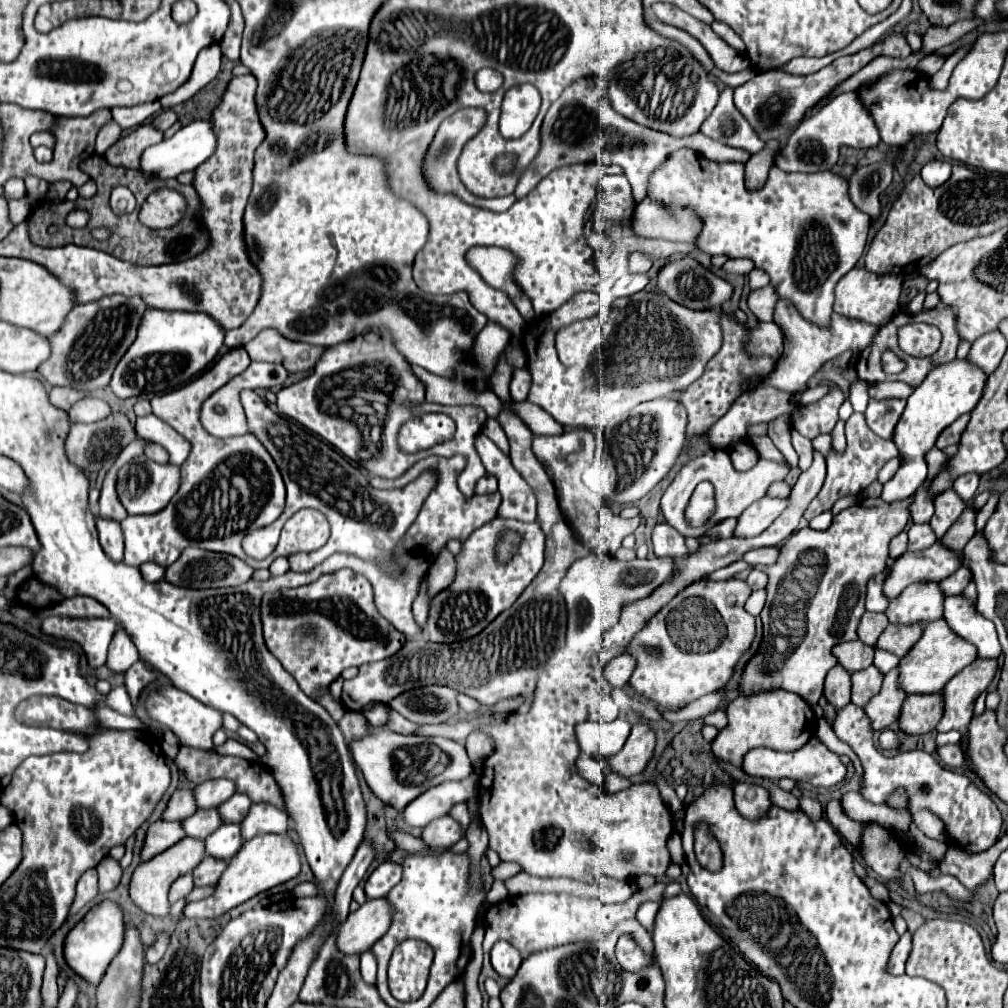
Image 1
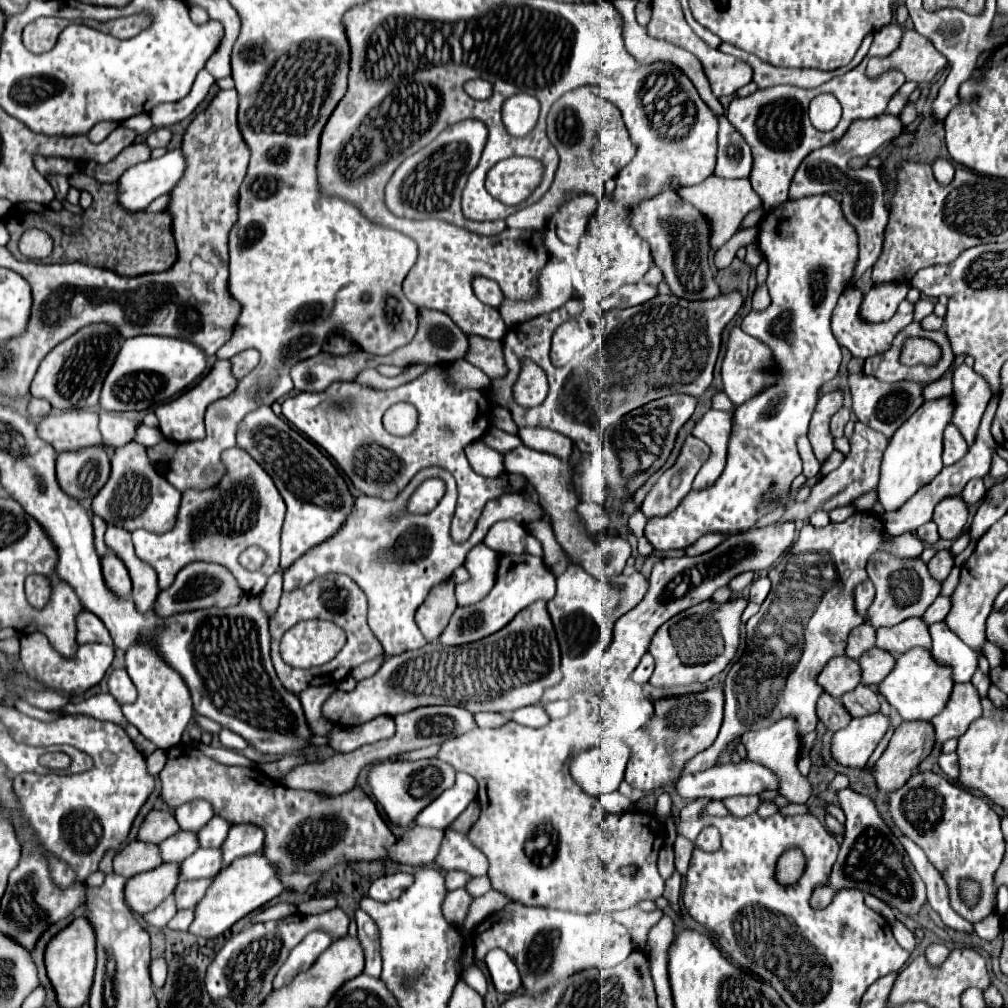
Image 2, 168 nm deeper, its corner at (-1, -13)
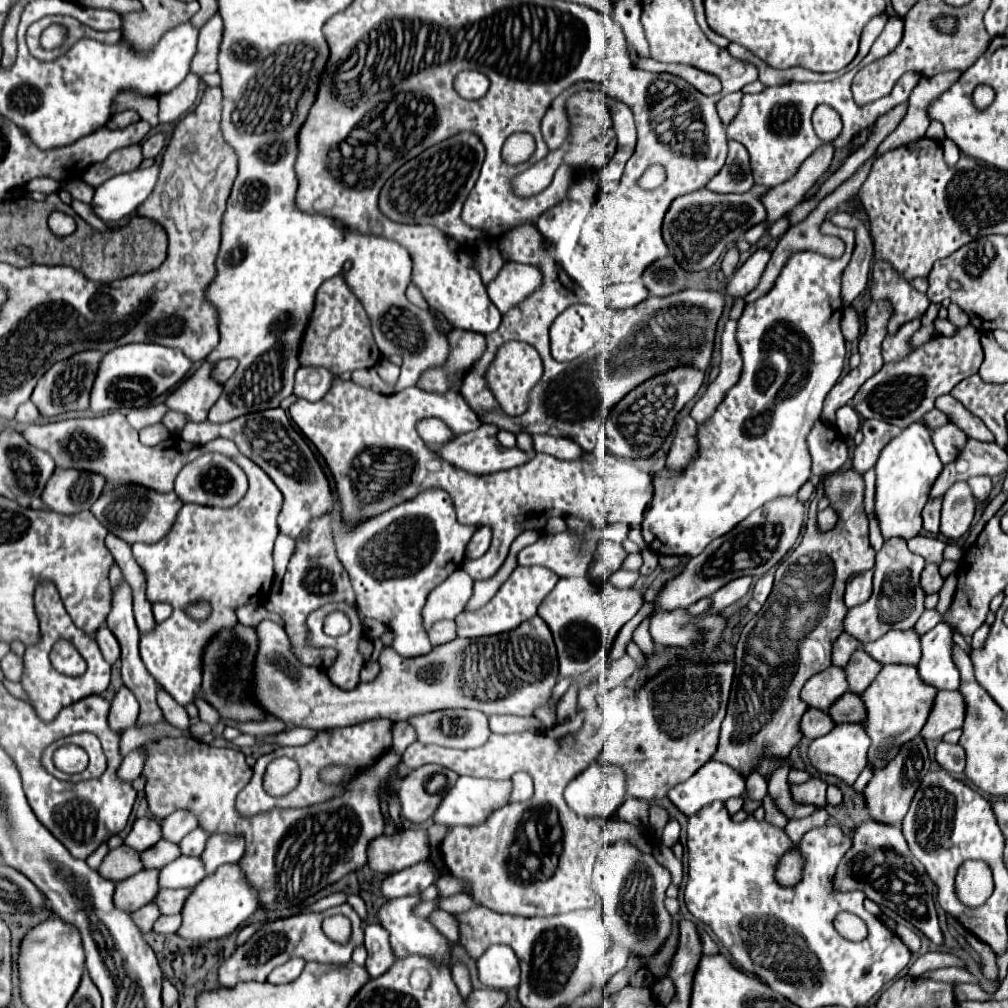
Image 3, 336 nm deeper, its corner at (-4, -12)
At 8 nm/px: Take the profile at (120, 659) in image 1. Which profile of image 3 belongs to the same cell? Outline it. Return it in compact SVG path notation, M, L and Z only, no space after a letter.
M122 685L110 705L110 717L108 717L110 727L114 727L114 731L122 733L126 727L136 723L138 713L140 713L140 705L138 705L134 693L126 685Z

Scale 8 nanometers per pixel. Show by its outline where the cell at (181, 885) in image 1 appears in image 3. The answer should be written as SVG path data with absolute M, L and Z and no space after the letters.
M150 903L150 905L134 911L132 917L134 917L134 923L140 927L140 931L146 933L146 931L150 931L154 927L156 919L160 917L160 909L158 909L156 903Z

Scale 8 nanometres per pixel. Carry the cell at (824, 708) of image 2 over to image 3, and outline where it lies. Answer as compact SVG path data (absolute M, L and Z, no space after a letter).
M808 709L802 717L802 731L804 731L804 737L808 739L818 739L826 733L830 733L834 729L834 721L830 721L832 717L828 717L826 711L820 711L820 709Z

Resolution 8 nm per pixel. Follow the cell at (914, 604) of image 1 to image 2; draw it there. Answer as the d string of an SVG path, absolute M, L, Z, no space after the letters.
M909 618L891 628L877 630L877 648L891 652L895 656L911 650L911 648L927 648L931 646L929 628L921 618Z

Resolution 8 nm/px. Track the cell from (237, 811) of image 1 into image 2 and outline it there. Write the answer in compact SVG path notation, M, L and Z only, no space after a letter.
M213 816L211 822L207 822L207 826L203 826L203 830L197 832L197 840L201 848L219 848L223 844L223 840L227 838L231 824L219 816Z

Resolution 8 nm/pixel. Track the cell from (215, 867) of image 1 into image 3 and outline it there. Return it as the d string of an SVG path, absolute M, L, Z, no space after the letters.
M160 889L156 903L162 909L162 915L182 913L182 907L190 893L192 893L192 889Z

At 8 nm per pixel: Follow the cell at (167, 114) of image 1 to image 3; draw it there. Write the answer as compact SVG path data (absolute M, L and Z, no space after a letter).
M156 133L152 137L148 137L144 143L142 143L142 153L144 157L158 157L158 153L164 149L168 137L164 133Z

